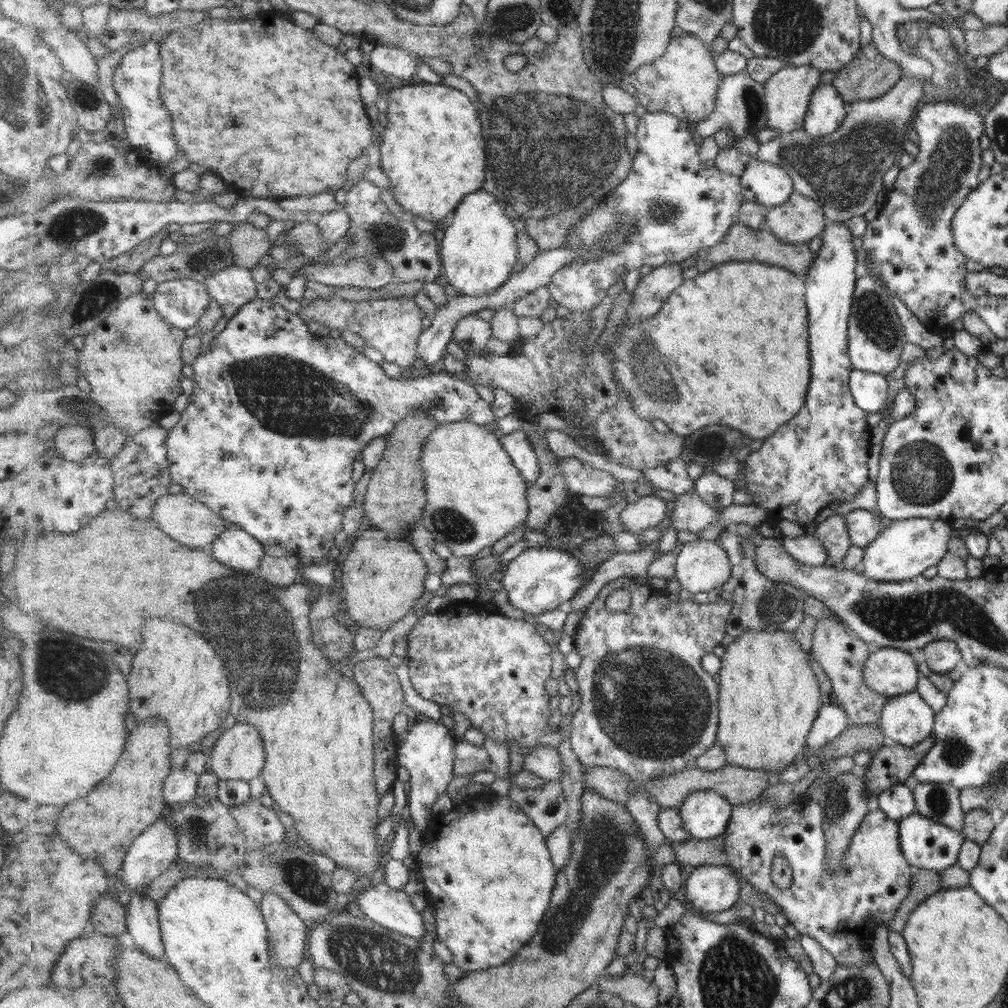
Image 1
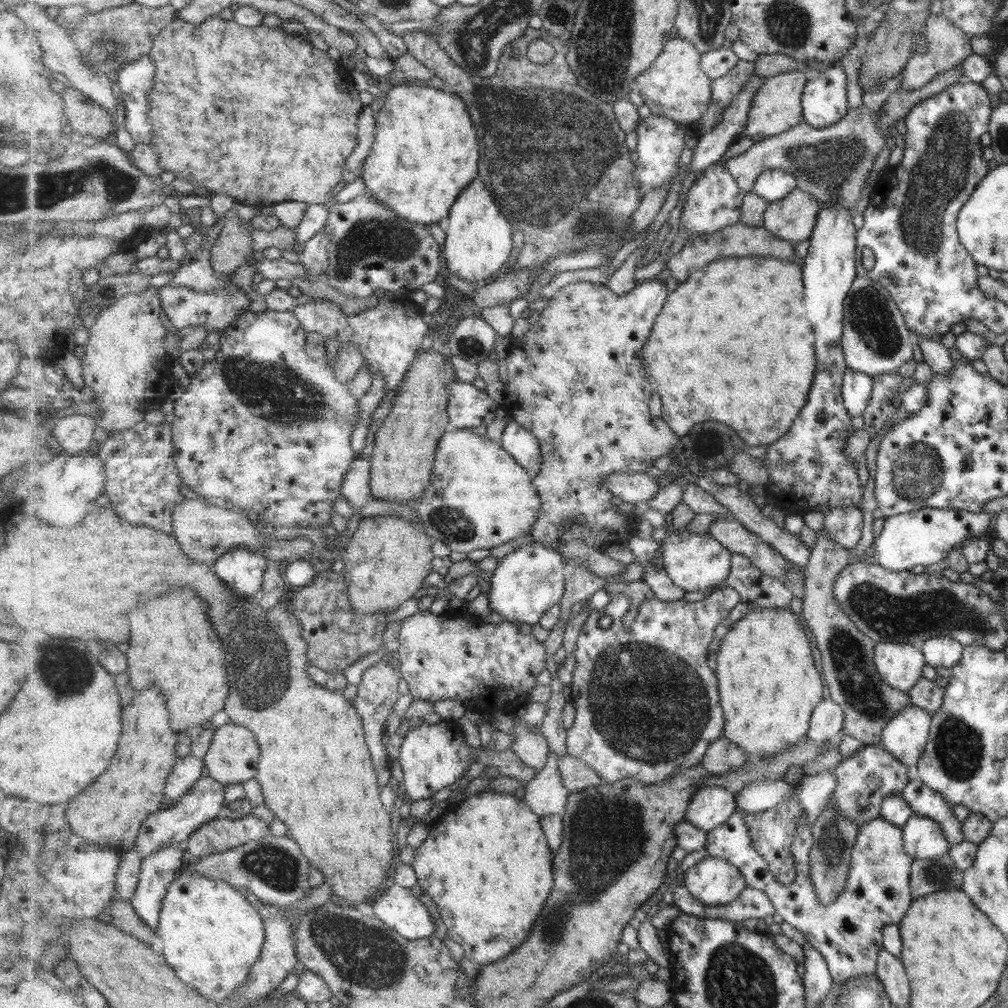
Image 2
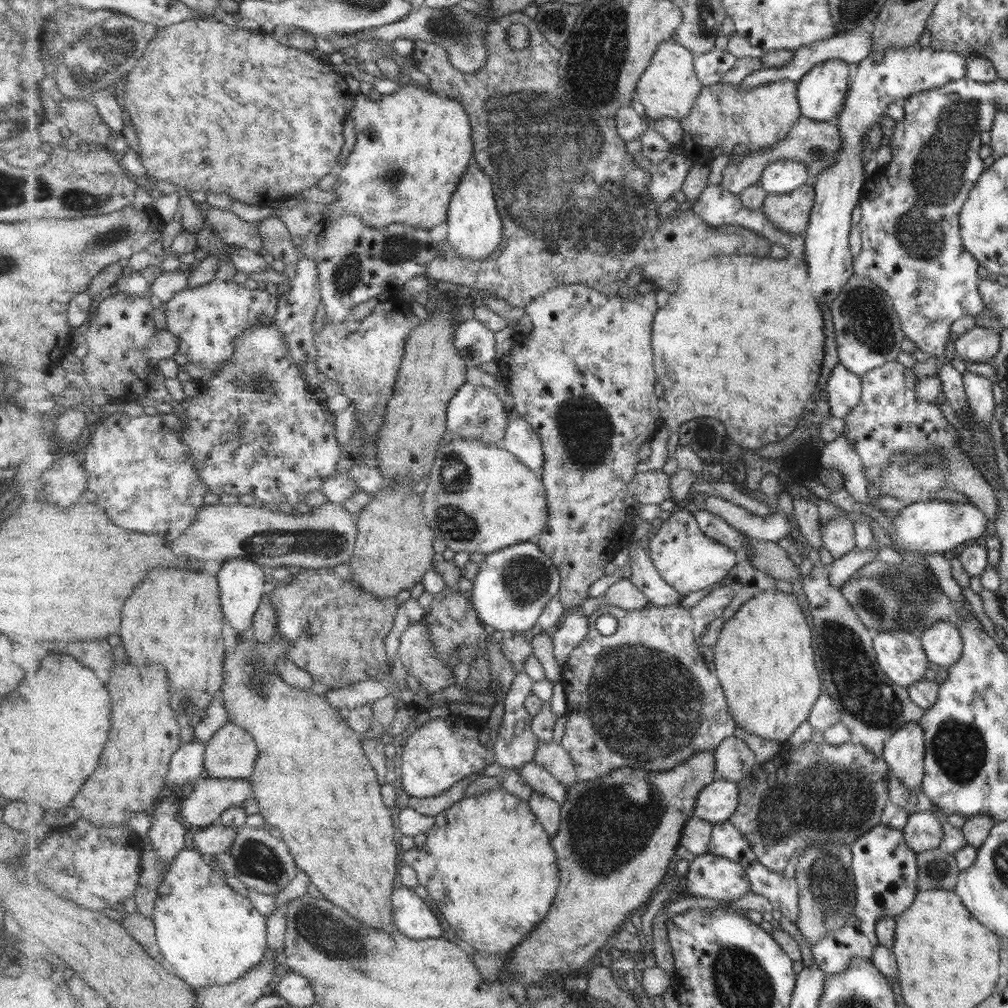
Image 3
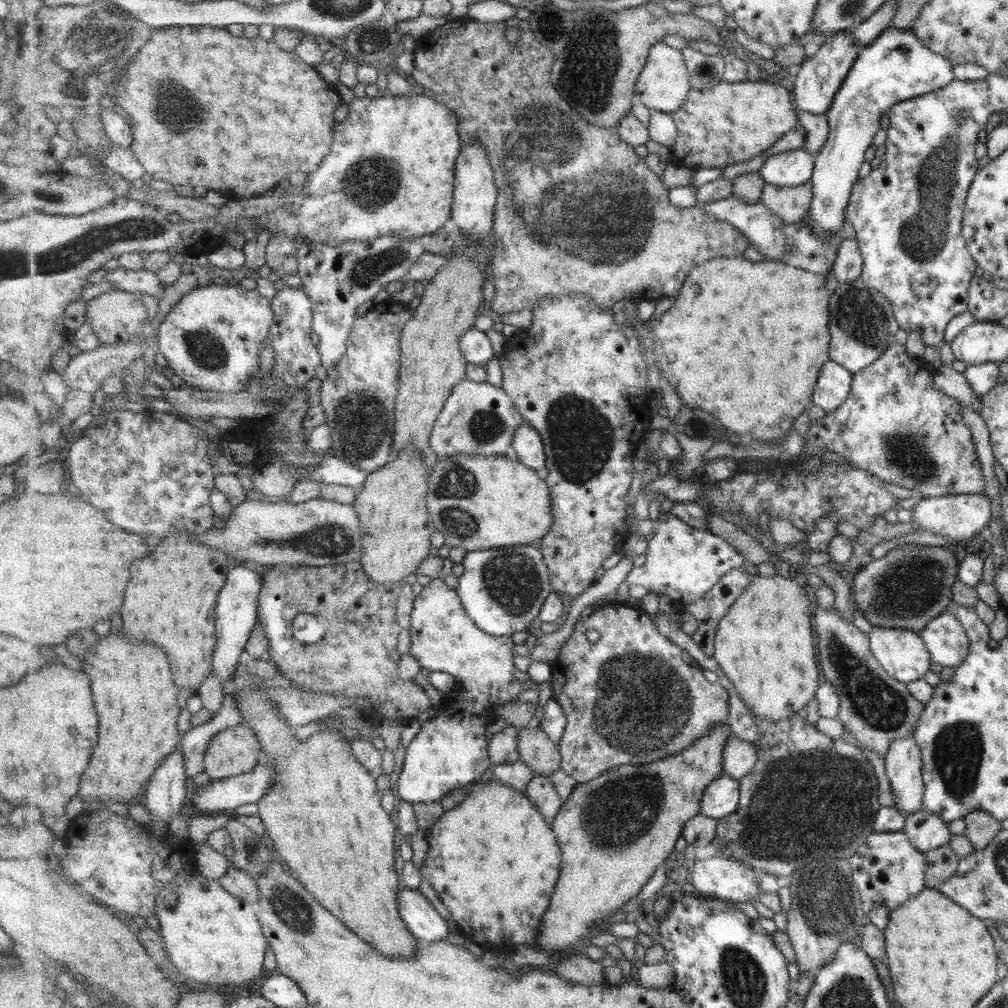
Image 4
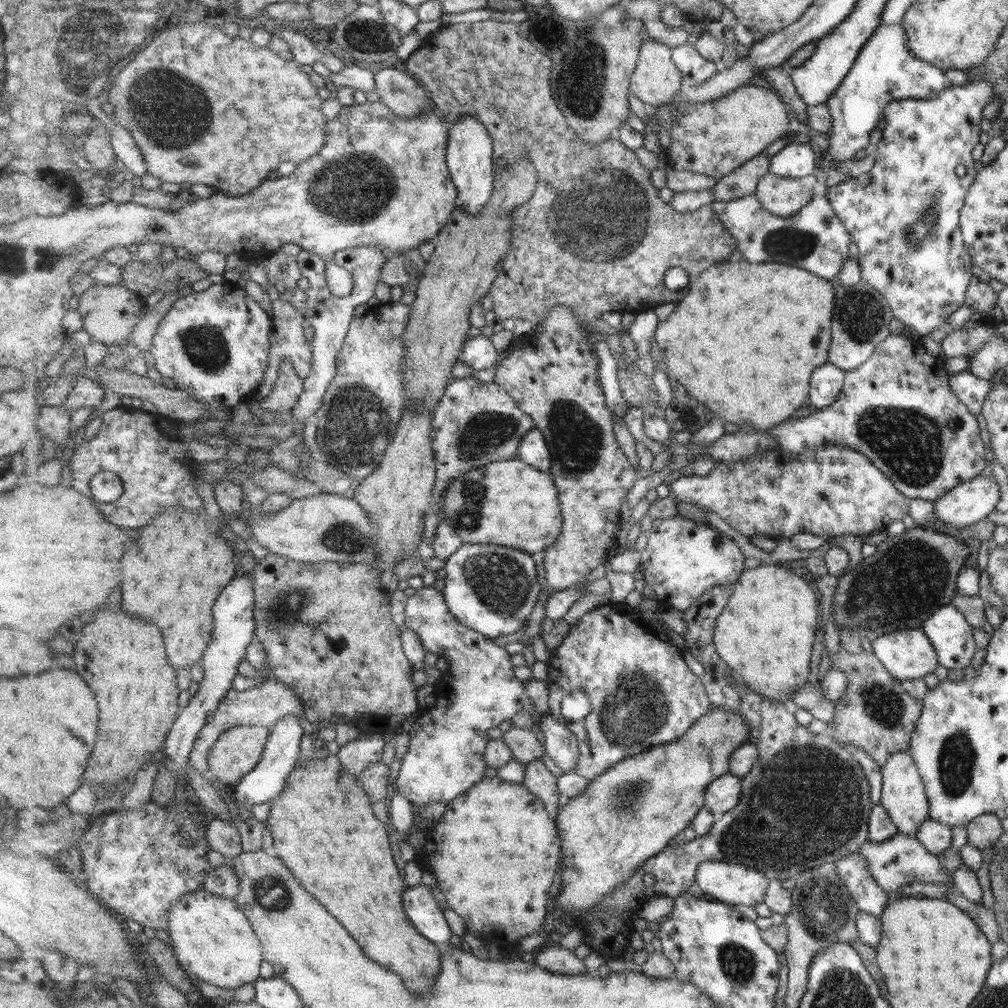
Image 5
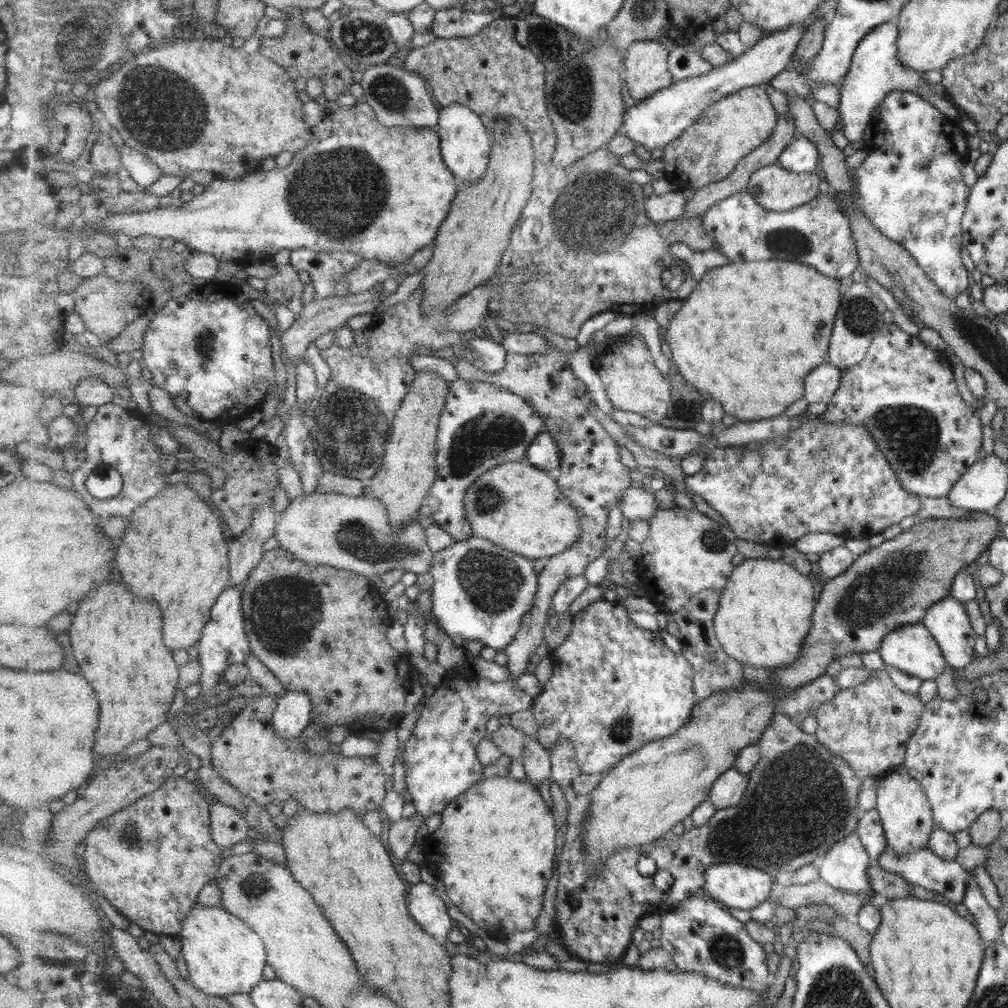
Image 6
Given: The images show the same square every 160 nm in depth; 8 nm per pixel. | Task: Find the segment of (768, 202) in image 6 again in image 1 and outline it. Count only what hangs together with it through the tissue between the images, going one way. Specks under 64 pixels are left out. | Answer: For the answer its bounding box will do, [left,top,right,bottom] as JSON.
[767,192,825,244]

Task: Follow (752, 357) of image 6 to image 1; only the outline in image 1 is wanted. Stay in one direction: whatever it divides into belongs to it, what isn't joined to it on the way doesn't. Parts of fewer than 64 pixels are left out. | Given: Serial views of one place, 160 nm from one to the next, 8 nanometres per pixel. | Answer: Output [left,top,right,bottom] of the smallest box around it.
[607,260,811,440]

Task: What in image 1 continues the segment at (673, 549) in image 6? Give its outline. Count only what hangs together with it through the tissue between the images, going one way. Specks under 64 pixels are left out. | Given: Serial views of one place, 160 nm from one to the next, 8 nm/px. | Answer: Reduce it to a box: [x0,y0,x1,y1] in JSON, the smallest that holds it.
[676,539,732,593]

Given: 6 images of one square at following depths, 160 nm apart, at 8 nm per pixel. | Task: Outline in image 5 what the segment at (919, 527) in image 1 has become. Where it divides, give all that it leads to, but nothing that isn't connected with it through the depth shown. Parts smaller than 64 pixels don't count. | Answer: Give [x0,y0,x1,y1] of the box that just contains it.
[933,476,999,528]

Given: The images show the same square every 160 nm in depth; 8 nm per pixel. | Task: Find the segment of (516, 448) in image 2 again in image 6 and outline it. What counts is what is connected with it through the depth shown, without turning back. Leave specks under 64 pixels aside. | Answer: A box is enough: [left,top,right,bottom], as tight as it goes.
[525,430,562,471]

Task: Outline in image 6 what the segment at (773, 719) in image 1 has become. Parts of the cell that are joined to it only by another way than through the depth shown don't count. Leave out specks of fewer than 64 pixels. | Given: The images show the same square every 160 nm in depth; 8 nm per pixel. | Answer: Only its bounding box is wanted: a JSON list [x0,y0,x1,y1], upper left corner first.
[715,559,816,671]

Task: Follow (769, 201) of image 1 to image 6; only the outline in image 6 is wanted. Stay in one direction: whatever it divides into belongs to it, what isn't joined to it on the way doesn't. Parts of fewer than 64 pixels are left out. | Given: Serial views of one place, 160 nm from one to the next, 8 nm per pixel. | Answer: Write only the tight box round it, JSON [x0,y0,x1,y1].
[779,136,818,173]

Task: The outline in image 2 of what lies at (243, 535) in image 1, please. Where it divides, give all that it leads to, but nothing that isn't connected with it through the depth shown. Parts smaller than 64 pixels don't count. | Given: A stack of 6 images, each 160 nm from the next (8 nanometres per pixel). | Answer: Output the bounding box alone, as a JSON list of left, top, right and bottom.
[213,546,267,600]

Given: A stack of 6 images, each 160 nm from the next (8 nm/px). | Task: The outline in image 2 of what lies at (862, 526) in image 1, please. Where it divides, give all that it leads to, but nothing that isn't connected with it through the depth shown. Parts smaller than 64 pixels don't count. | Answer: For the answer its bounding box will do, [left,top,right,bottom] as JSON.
[819,505,863,550]

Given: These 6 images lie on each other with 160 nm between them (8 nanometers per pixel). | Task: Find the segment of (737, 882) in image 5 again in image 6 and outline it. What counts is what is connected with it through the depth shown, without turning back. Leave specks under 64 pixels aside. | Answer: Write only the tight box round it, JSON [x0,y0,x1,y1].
[704,864,774,911]

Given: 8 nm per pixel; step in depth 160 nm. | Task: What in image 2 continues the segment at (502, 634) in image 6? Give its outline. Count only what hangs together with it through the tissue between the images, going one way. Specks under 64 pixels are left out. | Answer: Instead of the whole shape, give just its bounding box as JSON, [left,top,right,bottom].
[489,542,569,624]

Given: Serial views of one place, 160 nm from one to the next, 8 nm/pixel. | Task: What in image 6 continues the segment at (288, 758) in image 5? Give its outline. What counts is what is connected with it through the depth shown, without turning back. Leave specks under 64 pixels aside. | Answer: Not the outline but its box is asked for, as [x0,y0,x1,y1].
[272,691,313,741]

